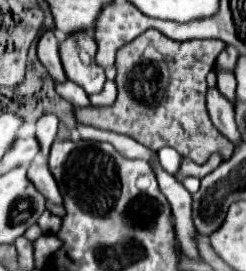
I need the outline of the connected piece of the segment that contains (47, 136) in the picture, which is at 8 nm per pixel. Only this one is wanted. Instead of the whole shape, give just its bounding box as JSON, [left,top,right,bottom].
[36,115,58,153]

